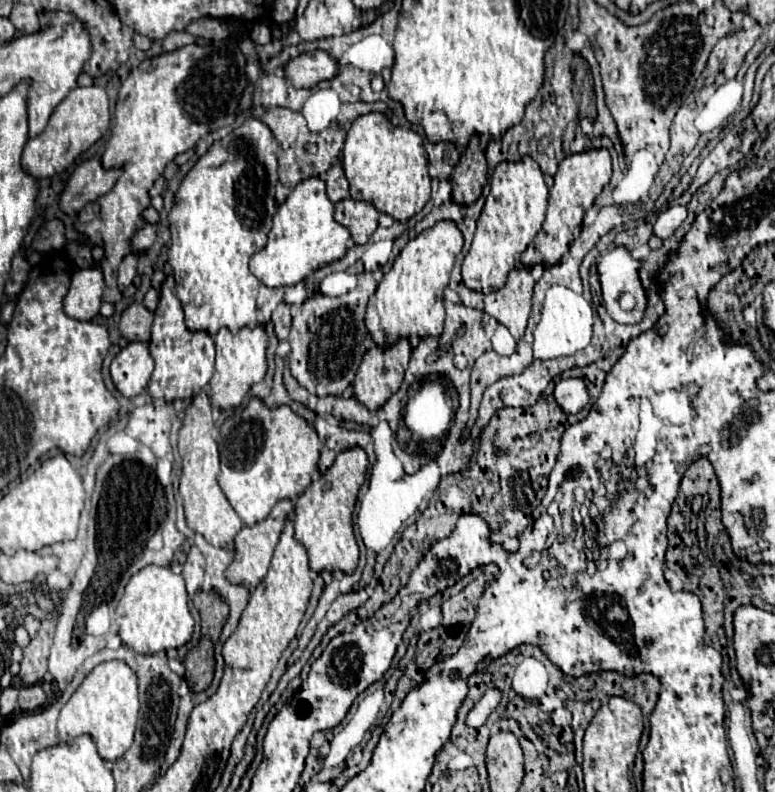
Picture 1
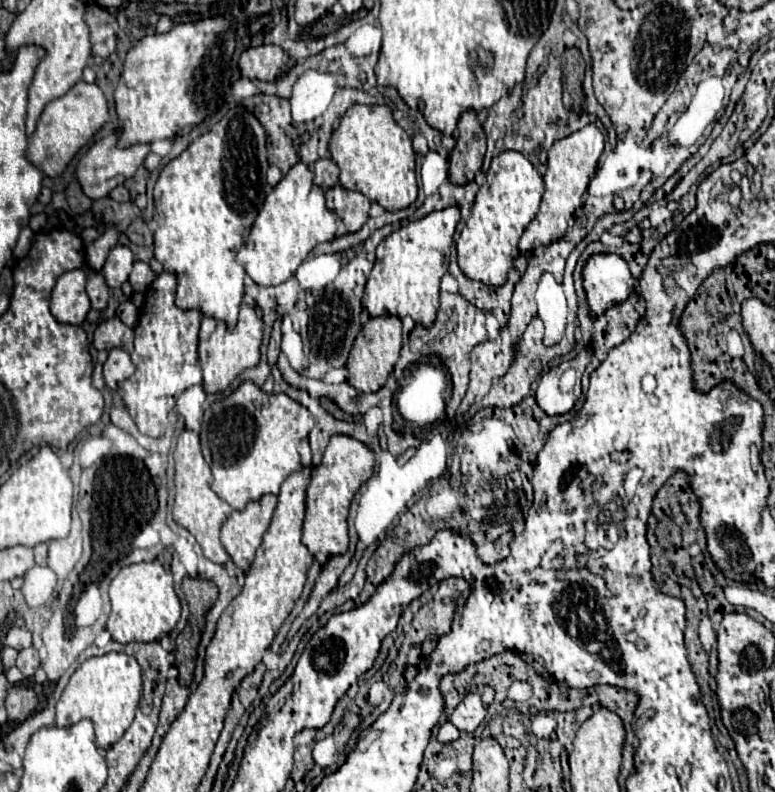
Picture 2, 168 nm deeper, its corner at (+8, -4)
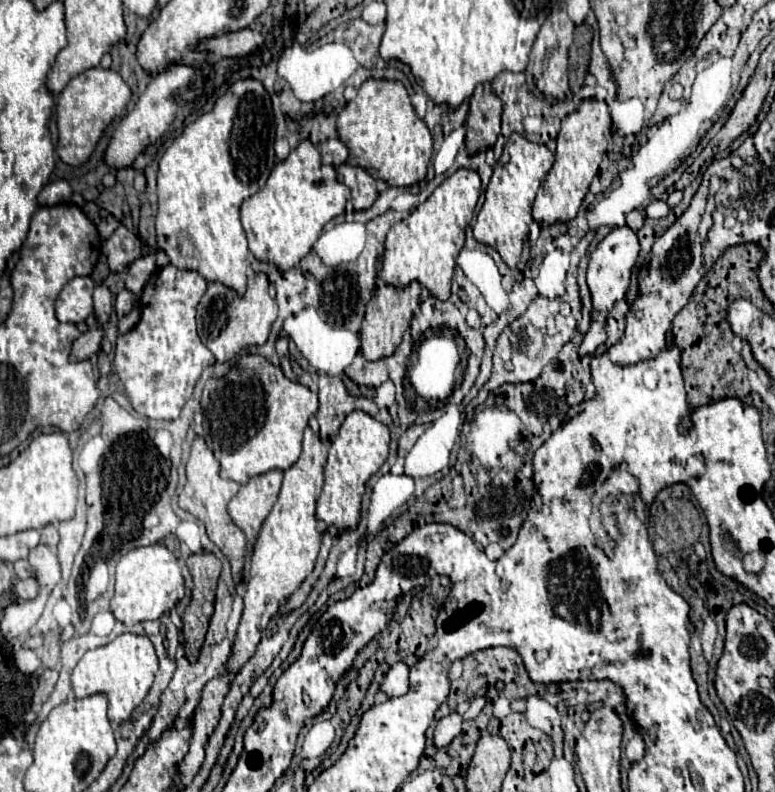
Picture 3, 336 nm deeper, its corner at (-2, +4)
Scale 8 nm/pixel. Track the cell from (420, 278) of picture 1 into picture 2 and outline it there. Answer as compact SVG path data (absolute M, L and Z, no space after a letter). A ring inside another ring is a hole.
M459 207L433 211L419 221L411 221L377 245L377 259L365 285L363 307L371 317L411 315L415 323L431 327L439 307L439 283L449 269L449 253L459 223Z

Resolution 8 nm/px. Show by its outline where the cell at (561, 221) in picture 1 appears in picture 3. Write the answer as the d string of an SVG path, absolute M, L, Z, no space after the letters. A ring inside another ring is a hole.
M585 99L581 101L579 109L561 121L561 131L557 135L557 149L555 149L555 163L543 179L543 187L533 203L533 219L539 225L553 225L553 223L569 223L575 219L585 193L593 177L599 173L599 165L605 157L607 143L611 133L611 115L609 107L603 101Z

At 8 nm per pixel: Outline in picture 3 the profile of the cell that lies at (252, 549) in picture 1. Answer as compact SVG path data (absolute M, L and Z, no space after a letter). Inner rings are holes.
M269 471L267 475L257 475L247 485L239 489L239 493L229 503L229 515L233 523L249 537L257 539L261 525L269 517L279 491L281 491L283 473Z

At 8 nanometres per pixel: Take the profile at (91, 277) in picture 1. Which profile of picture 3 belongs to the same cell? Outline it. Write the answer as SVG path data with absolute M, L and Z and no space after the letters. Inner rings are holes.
M73 277L57 297L57 319L65 323L81 323L93 311L93 279Z

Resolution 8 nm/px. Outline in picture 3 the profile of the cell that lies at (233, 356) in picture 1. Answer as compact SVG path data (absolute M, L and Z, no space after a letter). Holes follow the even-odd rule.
M265 273L253 275L247 283L243 297L237 297L235 291L219 283L209 283L207 293L203 295L197 307L197 333L207 349L215 355L217 363L227 363L235 359L243 349L265 345L271 333L271 325L277 317L277 305L269 295L269 281Z

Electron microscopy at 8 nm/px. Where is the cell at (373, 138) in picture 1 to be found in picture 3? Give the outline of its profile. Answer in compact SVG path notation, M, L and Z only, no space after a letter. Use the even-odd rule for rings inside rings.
M365 81L357 97L339 113L337 133L349 149L347 163L361 167L373 179L381 179L389 187L411 187L421 183L427 175L433 139L427 125L415 115L409 95L399 81Z

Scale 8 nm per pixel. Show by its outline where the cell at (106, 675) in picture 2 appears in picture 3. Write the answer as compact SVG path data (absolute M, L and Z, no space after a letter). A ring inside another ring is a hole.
M123 633L109 645L91 649L83 655L83 659L77 663L71 675L73 693L77 699L103 693L109 699L109 711L107 717L111 723L119 725L131 717L135 707L145 699L147 691L153 685L153 677L157 673L157 655L153 649L153 643L143 635Z

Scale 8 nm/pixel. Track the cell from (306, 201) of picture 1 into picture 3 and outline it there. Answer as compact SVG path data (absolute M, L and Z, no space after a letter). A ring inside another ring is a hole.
M303 141L289 157L275 165L267 185L259 195L245 199L241 207L241 223L247 233L249 251L255 259L275 265L279 271L289 271L311 251L325 223L345 213L347 187L337 181L333 167L323 167L321 155L311 141Z

